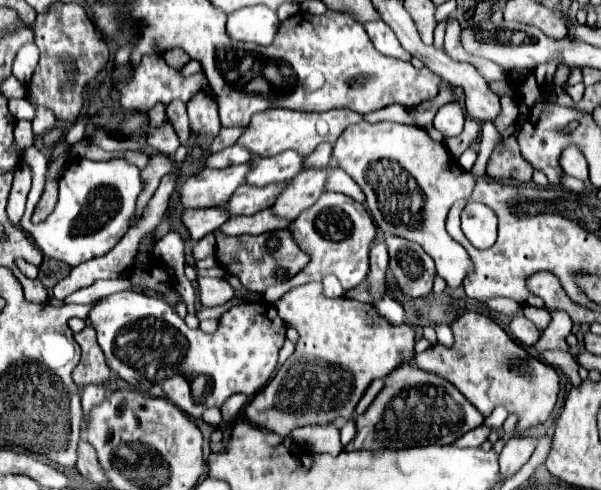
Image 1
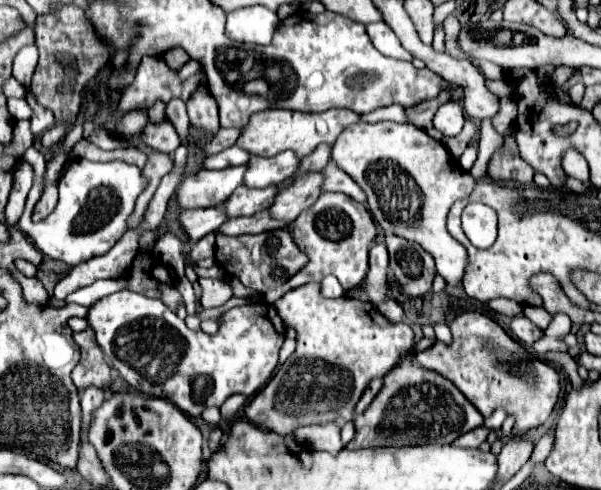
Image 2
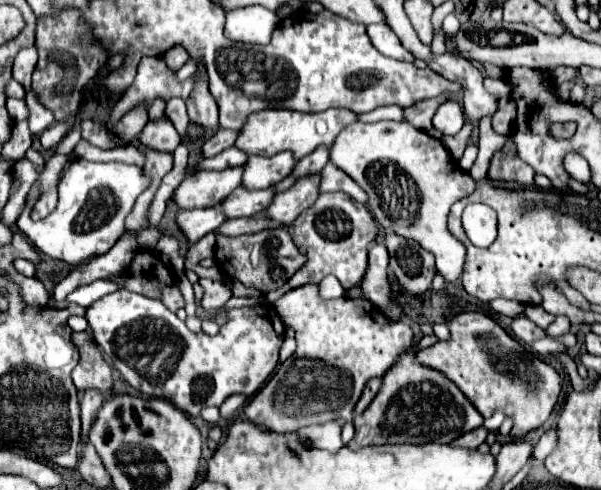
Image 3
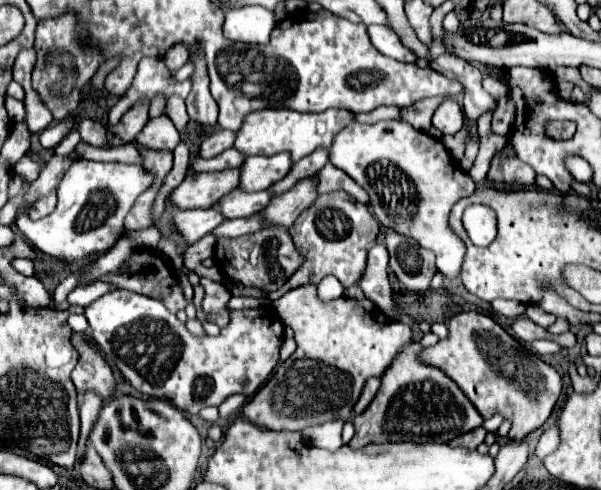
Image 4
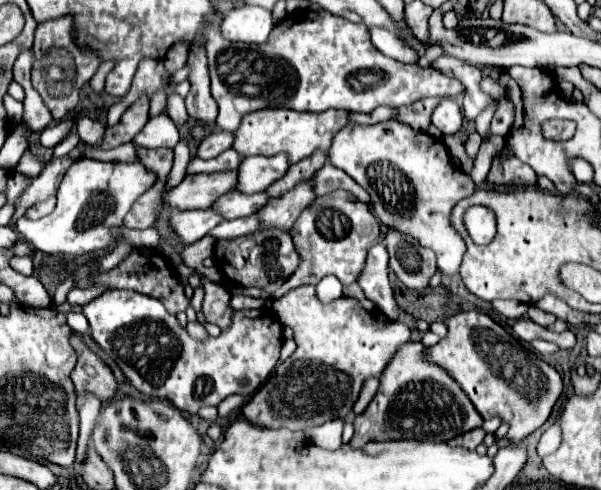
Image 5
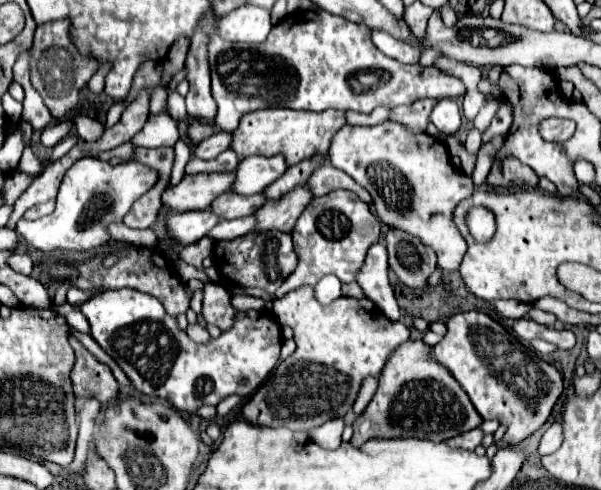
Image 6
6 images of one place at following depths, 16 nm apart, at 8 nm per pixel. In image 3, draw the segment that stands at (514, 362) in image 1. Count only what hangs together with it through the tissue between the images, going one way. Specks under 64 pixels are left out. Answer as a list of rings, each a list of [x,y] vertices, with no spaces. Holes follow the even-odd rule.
[[[456,314],[448,322],[448,328],[450,340],[440,340],[434,346],[424,348],[418,354],[418,360],[424,366],[444,372],[466,394],[466,398],[484,418],[492,416],[492,412],[496,410],[502,410],[506,418],[512,418],[514,424],[510,436],[514,440],[520,440],[530,430],[540,428],[548,420],[562,388],[558,372],[550,364],[542,362],[536,354],[520,348],[518,340],[508,336],[486,314]]]

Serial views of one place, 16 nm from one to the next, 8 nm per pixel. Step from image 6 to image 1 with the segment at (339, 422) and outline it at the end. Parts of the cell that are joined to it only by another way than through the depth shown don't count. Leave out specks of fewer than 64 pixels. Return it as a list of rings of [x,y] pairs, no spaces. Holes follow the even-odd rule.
[[[336,424],[326,426],[306,426],[292,432],[298,444],[306,444],[312,452],[328,452],[336,456],[344,446],[340,442],[340,428]]]

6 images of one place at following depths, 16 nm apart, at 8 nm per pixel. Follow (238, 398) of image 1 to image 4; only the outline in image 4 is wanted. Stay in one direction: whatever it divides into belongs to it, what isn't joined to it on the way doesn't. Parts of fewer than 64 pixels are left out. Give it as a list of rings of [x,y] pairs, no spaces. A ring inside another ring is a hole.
[[[234,394],[234,396],[228,396],[220,406],[218,406],[218,412],[220,412],[220,418],[228,418],[232,412],[236,412],[238,408],[242,408],[244,404],[244,396],[240,394]]]

